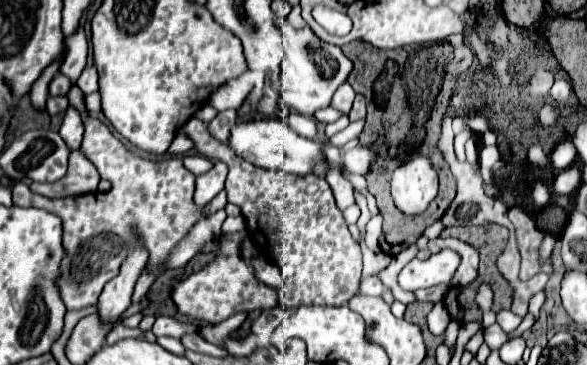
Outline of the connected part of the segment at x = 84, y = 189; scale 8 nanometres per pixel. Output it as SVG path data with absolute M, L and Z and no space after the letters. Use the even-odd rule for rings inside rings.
M71 152L69 156L69 170L67 174L53 182L53 184L41 184L33 182L30 185L34 193L47 196L47 198L67 198L67 196L81 196L95 192L99 186L99 172L97 168L79 152Z

